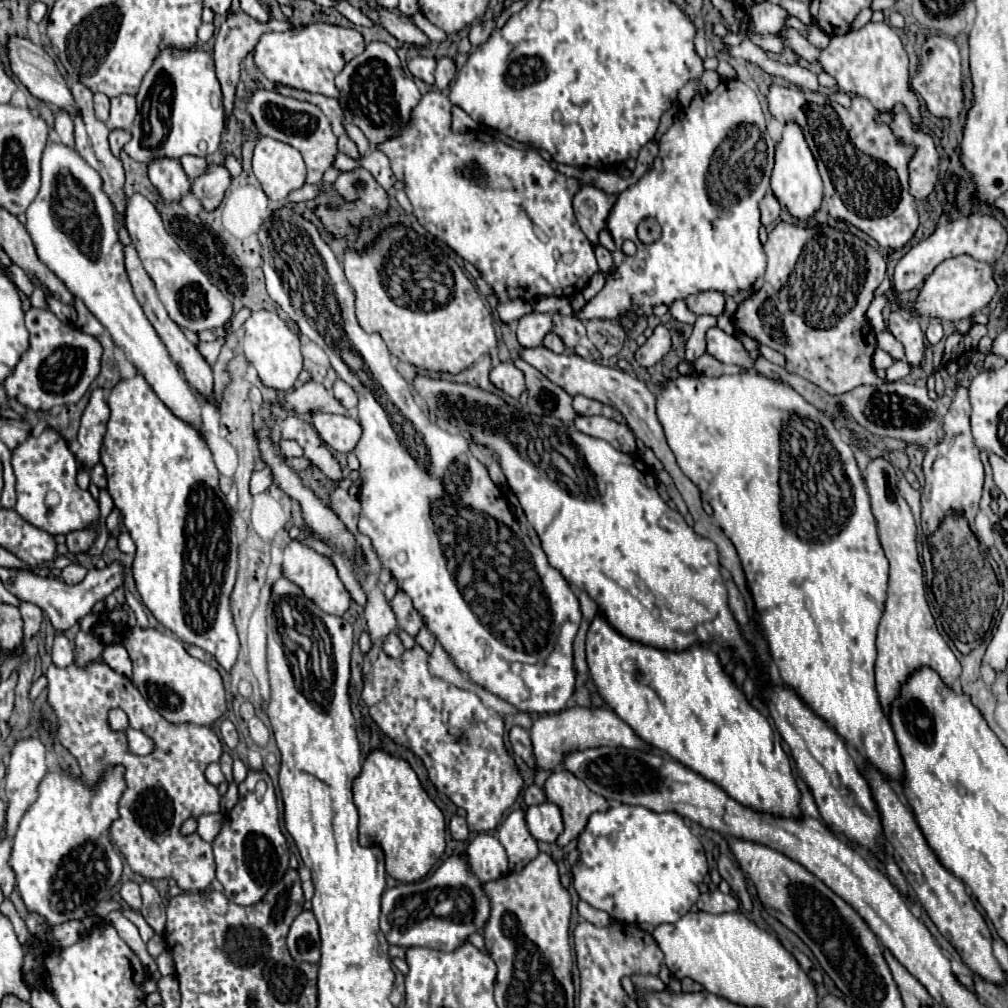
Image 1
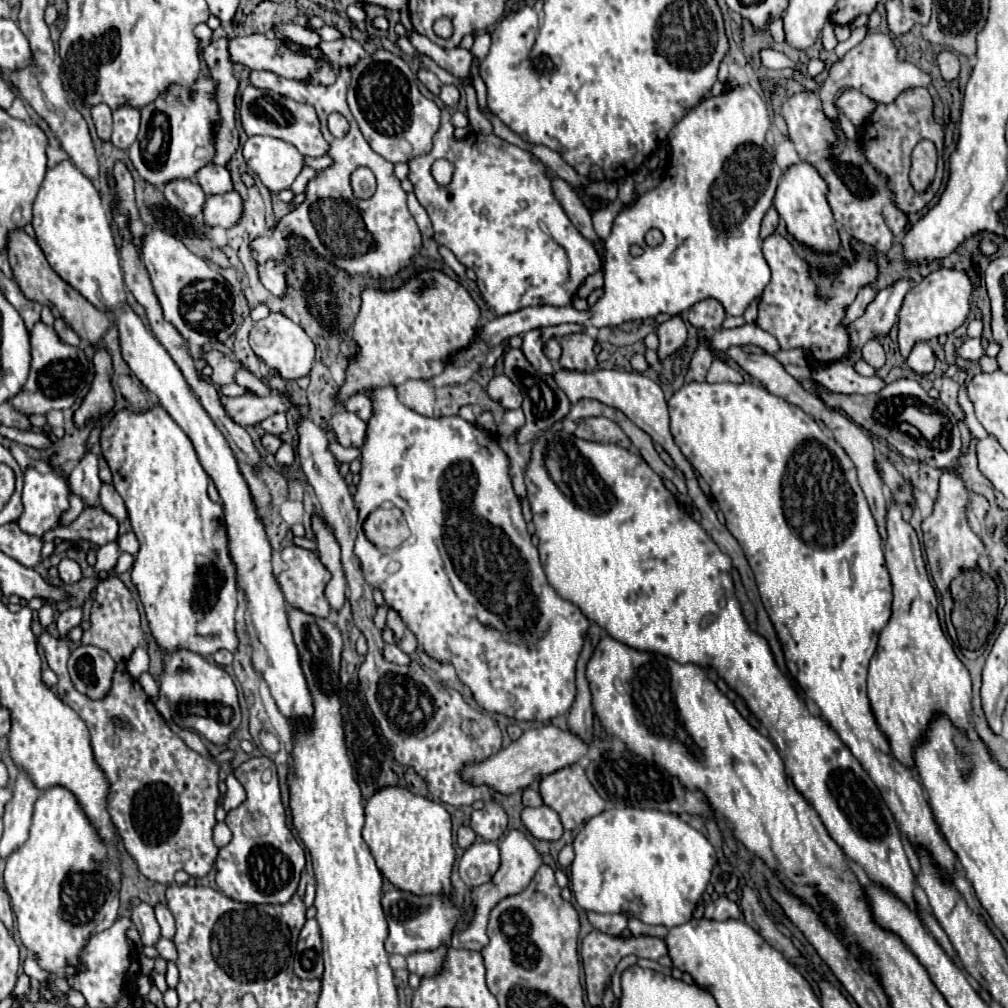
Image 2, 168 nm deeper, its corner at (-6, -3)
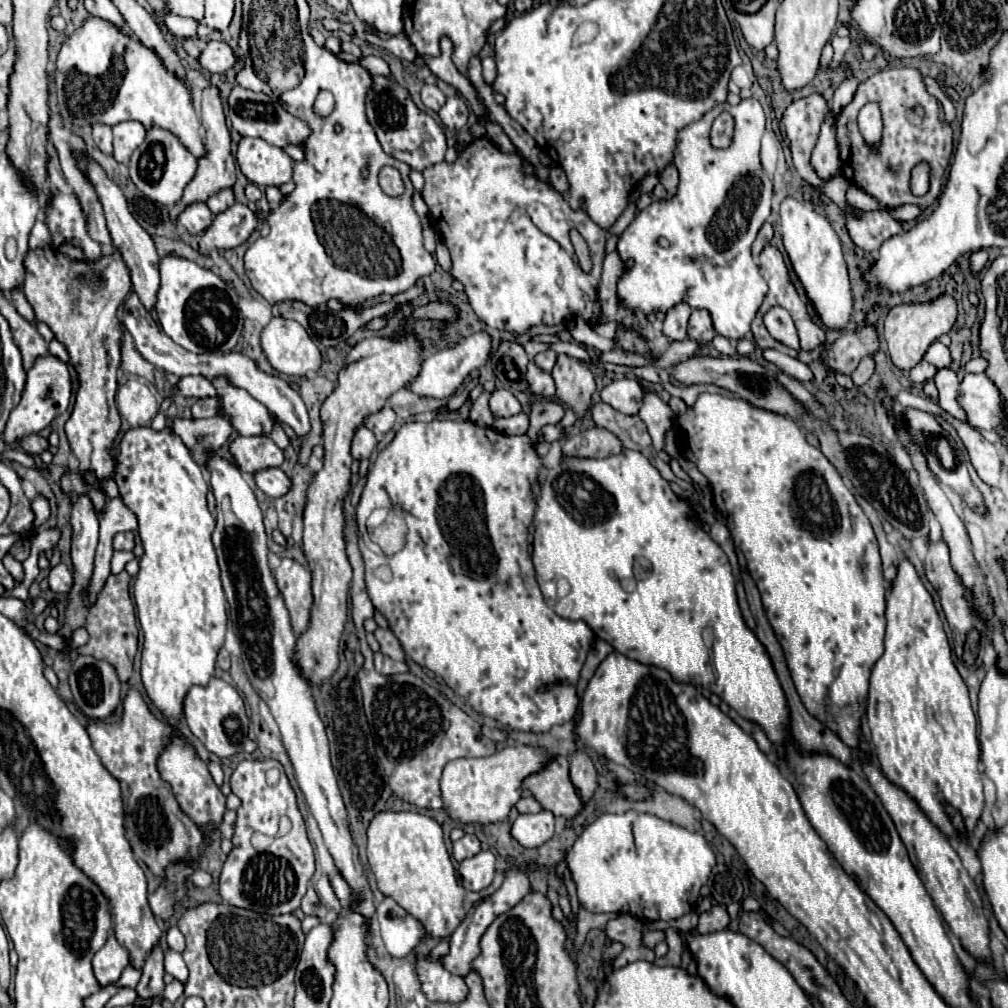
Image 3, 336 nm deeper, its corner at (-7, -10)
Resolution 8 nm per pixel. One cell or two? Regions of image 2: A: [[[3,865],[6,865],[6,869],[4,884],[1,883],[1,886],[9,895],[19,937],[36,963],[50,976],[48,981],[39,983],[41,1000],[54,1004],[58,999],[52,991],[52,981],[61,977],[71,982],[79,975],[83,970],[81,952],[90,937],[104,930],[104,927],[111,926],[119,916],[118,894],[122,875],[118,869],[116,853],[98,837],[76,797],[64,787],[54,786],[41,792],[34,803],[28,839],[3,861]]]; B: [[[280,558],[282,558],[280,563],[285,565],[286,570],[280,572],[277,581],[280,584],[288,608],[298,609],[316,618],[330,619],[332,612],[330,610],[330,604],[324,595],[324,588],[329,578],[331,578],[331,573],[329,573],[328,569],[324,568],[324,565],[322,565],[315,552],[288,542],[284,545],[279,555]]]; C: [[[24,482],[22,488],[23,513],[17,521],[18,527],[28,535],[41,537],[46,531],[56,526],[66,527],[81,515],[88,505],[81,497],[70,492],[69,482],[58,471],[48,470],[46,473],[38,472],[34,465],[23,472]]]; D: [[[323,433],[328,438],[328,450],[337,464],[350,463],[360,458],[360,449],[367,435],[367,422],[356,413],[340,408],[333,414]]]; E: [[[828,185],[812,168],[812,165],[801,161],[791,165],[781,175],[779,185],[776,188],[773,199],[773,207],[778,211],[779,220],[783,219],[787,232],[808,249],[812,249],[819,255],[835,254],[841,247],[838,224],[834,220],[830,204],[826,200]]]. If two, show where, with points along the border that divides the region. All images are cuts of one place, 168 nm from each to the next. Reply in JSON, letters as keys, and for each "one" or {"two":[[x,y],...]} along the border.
{"A":"one","B":"one","C":{"two":[[71,492],[67,497],[69,508],[59,517],[59,525]]},"D":{"two":[[330,423],[336,439],[343,446],[355,447],[359,450]]},"E":"one"}

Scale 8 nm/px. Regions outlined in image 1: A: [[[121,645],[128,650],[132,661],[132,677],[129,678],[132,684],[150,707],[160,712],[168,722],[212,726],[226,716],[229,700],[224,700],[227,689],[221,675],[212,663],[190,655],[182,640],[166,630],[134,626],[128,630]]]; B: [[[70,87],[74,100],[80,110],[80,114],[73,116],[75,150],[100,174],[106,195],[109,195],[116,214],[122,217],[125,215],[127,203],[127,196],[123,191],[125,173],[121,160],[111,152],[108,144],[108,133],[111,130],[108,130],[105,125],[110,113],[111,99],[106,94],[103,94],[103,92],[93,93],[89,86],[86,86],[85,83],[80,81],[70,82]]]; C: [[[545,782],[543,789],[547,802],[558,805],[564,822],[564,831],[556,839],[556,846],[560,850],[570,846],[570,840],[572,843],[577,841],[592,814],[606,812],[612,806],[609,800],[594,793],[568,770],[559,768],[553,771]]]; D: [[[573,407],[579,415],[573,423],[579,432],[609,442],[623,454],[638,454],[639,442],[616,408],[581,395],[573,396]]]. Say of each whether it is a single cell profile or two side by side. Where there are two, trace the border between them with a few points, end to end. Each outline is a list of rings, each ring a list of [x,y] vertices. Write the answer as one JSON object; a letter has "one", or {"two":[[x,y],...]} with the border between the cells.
{"A":"one","B":{"two":[[93,93],[92,107],[94,114],[104,123]]},"C":"one","D":{"two":[[579,415],[598,414],[617,421],[624,421]]}}

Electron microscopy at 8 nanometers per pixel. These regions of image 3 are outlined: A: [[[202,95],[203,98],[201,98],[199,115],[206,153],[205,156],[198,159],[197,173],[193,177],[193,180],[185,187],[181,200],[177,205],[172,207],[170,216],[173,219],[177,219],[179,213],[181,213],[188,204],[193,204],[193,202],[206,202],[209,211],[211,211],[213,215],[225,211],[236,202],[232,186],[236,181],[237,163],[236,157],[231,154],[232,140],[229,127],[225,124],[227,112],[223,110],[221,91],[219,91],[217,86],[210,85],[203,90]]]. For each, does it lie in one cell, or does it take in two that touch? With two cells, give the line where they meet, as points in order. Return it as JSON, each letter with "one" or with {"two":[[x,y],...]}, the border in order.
{"A":{"two":[[231,187],[223,187],[213,193],[206,201]]}}

